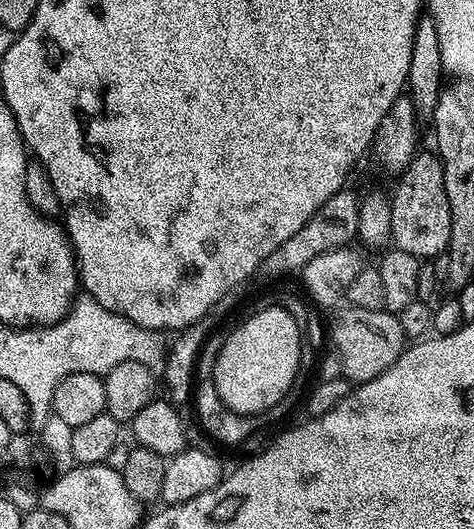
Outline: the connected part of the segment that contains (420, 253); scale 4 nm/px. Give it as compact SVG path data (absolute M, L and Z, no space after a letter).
M417 151L410 166L399 173L396 189L390 192L392 202L392 244L421 258L433 258L447 253L450 242L450 205L447 202L445 183L443 182L443 162L435 151Z

